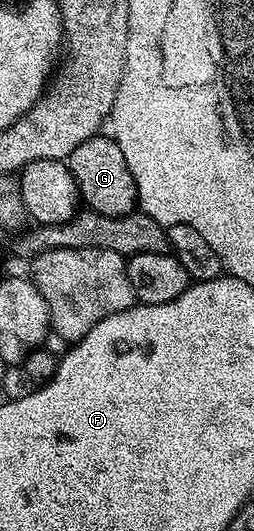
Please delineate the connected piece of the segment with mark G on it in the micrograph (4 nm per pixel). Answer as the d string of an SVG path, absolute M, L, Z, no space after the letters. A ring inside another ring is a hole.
M100 134L81 142L66 158L67 169L77 182L79 199L90 211L106 216L127 216L137 208L137 186L129 174L129 162L114 138Z

